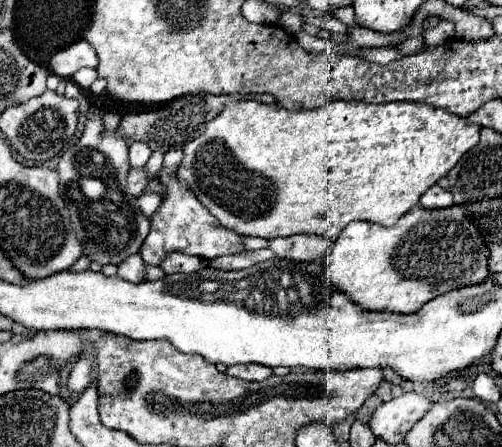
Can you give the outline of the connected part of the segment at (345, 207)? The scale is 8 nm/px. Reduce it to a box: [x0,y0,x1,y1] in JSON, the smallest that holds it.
[178,100,480,242]

